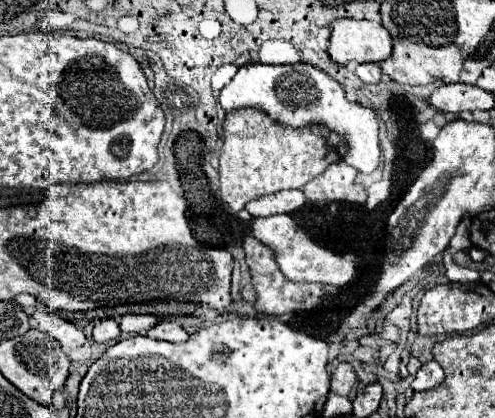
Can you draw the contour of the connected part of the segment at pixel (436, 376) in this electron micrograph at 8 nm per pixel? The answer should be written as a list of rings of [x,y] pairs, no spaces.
[[[433,360],[433,362],[427,362],[427,364],[423,364],[423,366],[417,370],[417,374],[415,374],[415,380],[411,382],[411,388],[413,388],[415,392],[429,390],[429,388],[435,388],[435,386],[439,386],[439,384],[443,382],[443,378],[445,378],[445,374],[443,374],[441,366],[439,366],[439,364]]]

